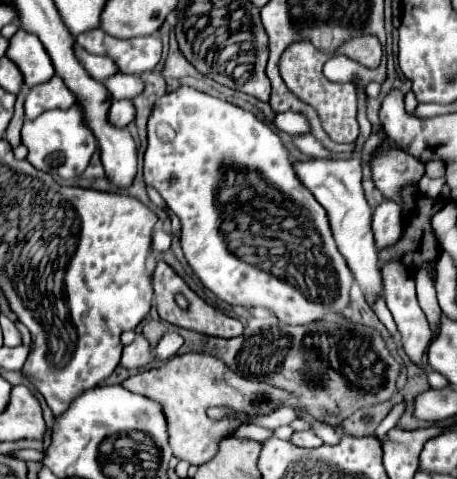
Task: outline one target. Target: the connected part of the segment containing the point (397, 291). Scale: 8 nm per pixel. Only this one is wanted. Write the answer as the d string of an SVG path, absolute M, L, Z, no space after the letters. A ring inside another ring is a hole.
M392 261L392 263L386 263L386 265L380 265L382 269L382 279L384 279L384 301L398 325L398 331L402 335L402 345L404 345L404 351L406 355L414 361L414 363L420 363L422 359L422 353L424 349L428 347L430 339L432 339L432 333L430 333L430 327L428 327L428 321L426 321L426 315L422 313L418 301L416 301L416 291L414 291L414 277L412 273L408 273L406 267L402 267L400 263Z

